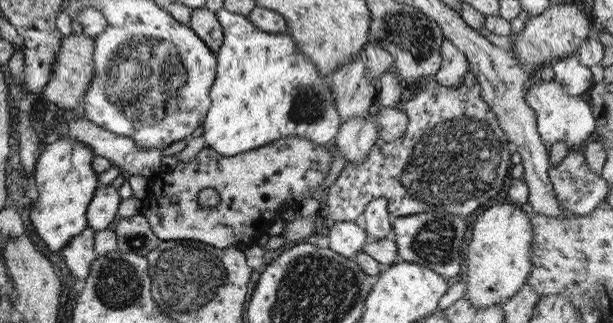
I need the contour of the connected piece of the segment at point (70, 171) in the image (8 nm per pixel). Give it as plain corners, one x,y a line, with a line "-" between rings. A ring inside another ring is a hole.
61,136
52,144
40,149
32,173
38,198
36,202
32,202
29,218
34,227
34,234
50,252
58,254
70,238
87,227
87,205
99,186
97,174
90,168
94,158
88,146
70,140
67,136

